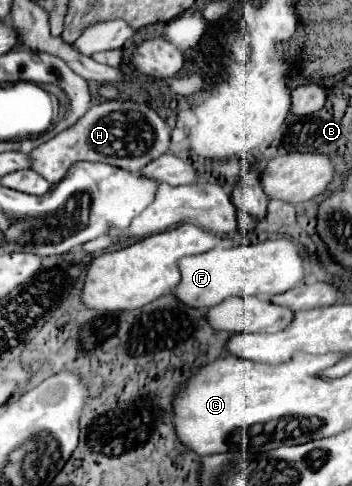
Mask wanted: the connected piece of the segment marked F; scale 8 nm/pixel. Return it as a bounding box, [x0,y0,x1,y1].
[173,238,303,308]

